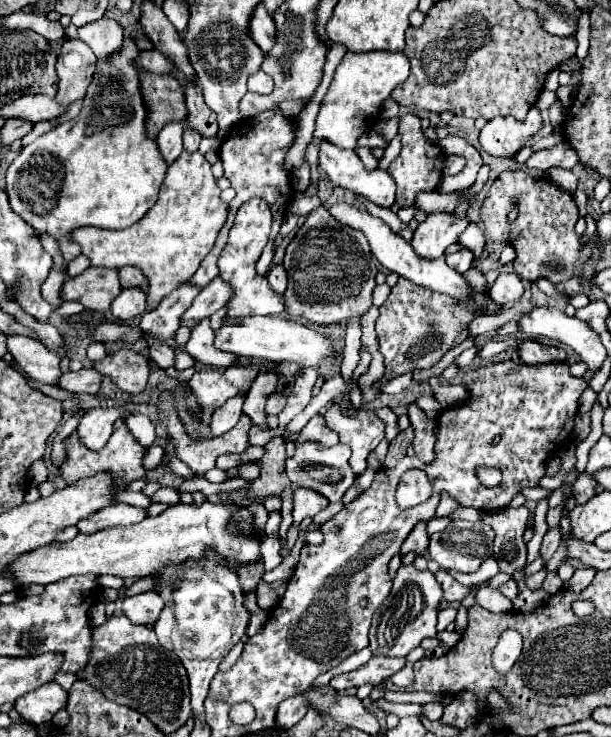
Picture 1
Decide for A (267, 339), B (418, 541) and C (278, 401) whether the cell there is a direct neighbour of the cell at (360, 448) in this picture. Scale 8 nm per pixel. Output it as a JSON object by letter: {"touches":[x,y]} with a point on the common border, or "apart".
{"A":"apart","B":"apart","C":"apart"}

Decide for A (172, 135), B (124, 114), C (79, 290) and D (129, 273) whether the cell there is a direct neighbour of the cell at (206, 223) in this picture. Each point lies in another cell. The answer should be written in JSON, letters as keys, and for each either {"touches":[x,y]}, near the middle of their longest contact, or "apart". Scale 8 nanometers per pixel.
{"A":{"touches":[176,158]},"B":{"touches":[119,229]},"C":{"touches":[104,266]},"D":{"touches":[141,272]}}

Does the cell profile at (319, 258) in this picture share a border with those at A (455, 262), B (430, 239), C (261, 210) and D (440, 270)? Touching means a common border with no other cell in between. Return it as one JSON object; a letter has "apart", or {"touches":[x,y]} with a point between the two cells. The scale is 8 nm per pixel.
{"A":"apart","B":"apart","C":{"touches":[284,302]},"D":{"touches":[353,229]}}

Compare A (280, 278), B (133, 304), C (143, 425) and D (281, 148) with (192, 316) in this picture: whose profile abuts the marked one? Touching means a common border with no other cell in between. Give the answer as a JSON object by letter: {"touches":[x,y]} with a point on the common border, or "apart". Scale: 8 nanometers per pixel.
{"A":"apart","B":"apart","C":"apart","D":{"touches":[210,282]}}

